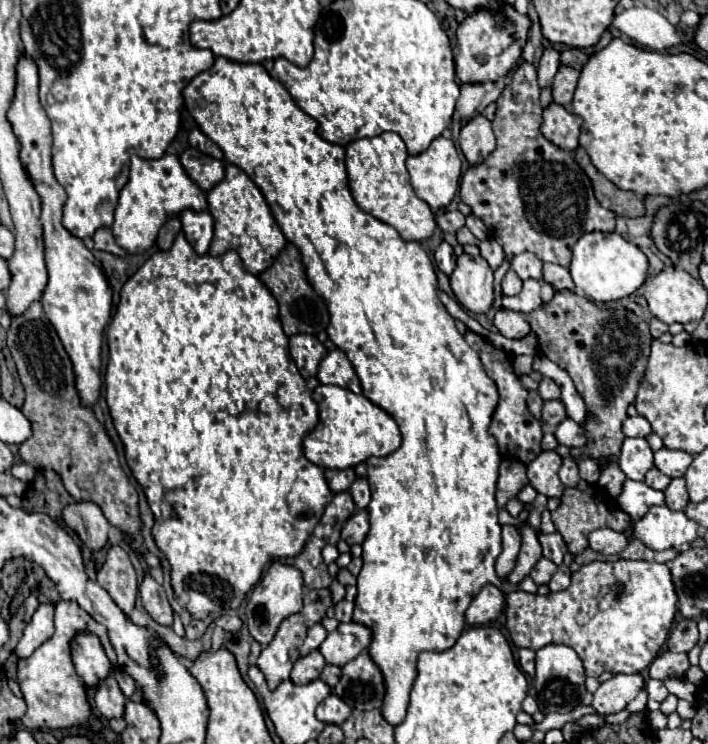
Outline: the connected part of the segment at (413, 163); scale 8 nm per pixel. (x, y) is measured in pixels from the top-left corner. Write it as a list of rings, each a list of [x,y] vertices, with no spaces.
[[[438,137],[430,143],[430,147],[420,153],[420,155],[414,155],[414,157],[408,157],[406,159],[406,169],[410,173],[410,183],[414,187],[414,193],[426,201],[430,205],[430,209],[436,213],[438,209],[446,207],[456,191],[458,191],[458,181],[460,181],[460,157],[458,157],[458,151],[452,143],[452,139],[446,139],[446,137]]]

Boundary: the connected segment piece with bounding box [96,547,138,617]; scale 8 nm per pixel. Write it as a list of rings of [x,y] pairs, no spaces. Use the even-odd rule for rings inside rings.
[[[110,547],[106,563],[98,571],[98,585],[104,587],[116,605],[130,617],[138,593],[138,581],[128,553],[122,547]]]

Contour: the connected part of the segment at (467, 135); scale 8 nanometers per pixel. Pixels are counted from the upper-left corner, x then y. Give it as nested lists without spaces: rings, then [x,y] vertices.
[[[484,115],[472,117],[460,131],[460,149],[470,163],[480,163],[496,147],[492,123]]]

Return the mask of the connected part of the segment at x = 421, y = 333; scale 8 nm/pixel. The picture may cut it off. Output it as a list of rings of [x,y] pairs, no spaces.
[[[218,57],[216,63],[200,73],[198,77],[194,77],[182,91],[184,95],[184,103],[186,109],[192,113],[194,121],[198,123],[198,127],[202,129],[202,133],[206,133],[212,141],[216,141],[216,145],[220,145],[224,159],[232,165],[238,165],[242,171],[248,173],[248,177],[252,177],[252,181],[260,187],[262,195],[266,197],[270,211],[274,215],[274,219],[278,221],[282,233],[286,235],[286,239],[290,243],[294,243],[300,253],[302,253],[302,261],[306,265],[306,273],[308,273],[308,281],[310,285],[316,289],[316,293],[320,293],[326,301],[328,301],[328,311],[330,311],[330,325],[328,325],[328,335],[334,341],[334,345],[338,349],[342,349],[350,363],[356,369],[356,375],[362,383],[362,393],[378,407],[382,407],[386,413],[390,413],[402,433],[402,445],[386,455],[386,457],[370,457],[366,461],[368,465],[368,481],[370,481],[370,489],[372,489],[372,501],[368,505],[368,515],[370,515],[370,531],[366,541],[362,543],[362,571],[356,577],[356,587],[358,587],[358,595],[354,601],[354,621],[366,625],[372,631],[372,641],[368,645],[368,655],[370,659],[380,667],[382,675],[384,675],[384,685],[386,685],[386,695],[384,695],[384,705],[382,705],[382,715],[384,719],[396,727],[404,721],[406,717],[406,707],[408,707],[408,695],[410,695],[410,687],[416,679],[416,657],[422,651],[446,651],[450,649],[458,637],[462,635],[464,627],[466,627],[466,619],[464,613],[472,601],[472,597],[486,585],[492,583],[505,594],[513,591],[522,590],[528,593],[537,593],[538,586],[528,576],[522,582],[516,585],[510,583],[502,583],[500,577],[494,571],[494,563],[496,557],[500,555],[500,523],[498,523],[498,507],[496,507],[496,481],[498,481],[498,465],[500,465],[500,453],[498,453],[498,445],[496,439],[488,433],[490,427],[490,419],[492,413],[496,409],[496,401],[498,401],[498,391],[496,391],[496,383],[486,375],[480,357],[474,349],[470,349],[470,345],[464,341],[464,337],[458,333],[454,319],[448,315],[448,311],[444,309],[444,305],[438,299],[438,281],[436,281],[436,273],[434,273],[434,265],[430,261],[430,257],[426,255],[426,251],[416,243],[416,241],[404,241],[398,231],[394,227],[390,227],[388,223],[382,223],[378,219],[374,219],[370,213],[364,213],[356,201],[350,195],[348,189],[348,177],[346,177],[346,165],[344,165],[344,147],[330,143],[326,139],[322,139],[318,135],[318,123],[306,115],[290,97],[290,93],[284,89],[284,85],[276,79],[272,79],[268,75],[268,71],[260,65],[260,63],[236,63],[224,57]]]

